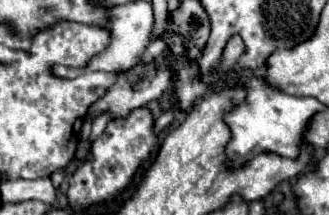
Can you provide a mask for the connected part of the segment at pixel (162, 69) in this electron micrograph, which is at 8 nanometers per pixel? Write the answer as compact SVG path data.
M154 40L148 46L146 54L142 56L142 62L134 70L126 72L124 76L118 76L118 80L96 102L92 102L86 118L94 120L102 112L108 112L112 118L126 118L132 110L142 108L142 106L150 104L152 100L158 100L170 88L172 76L174 74L170 72L170 52L166 50L166 44L162 40Z

